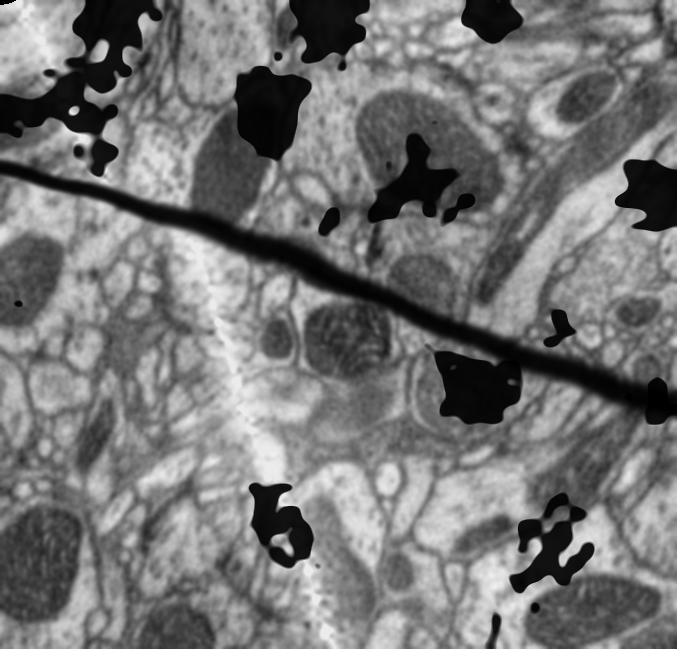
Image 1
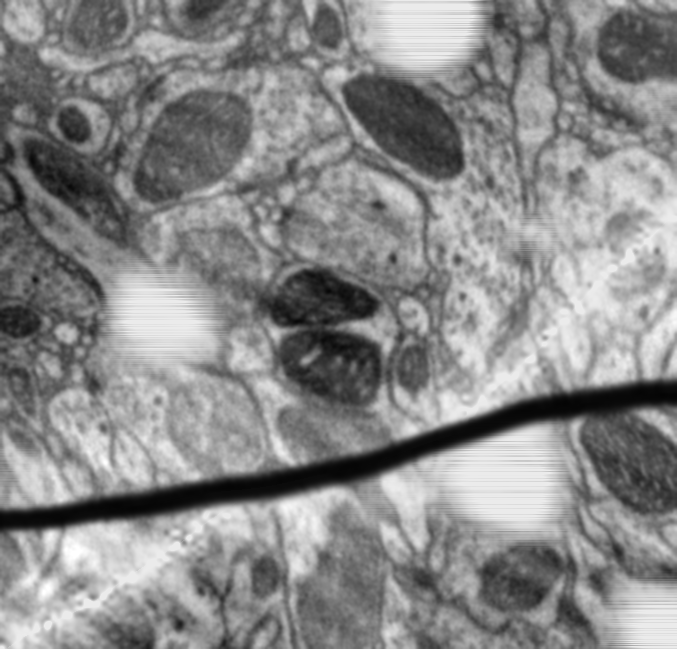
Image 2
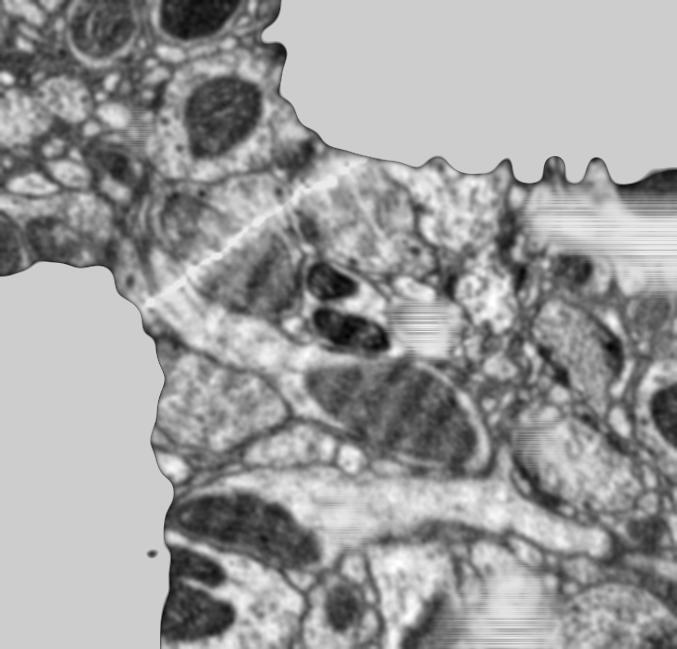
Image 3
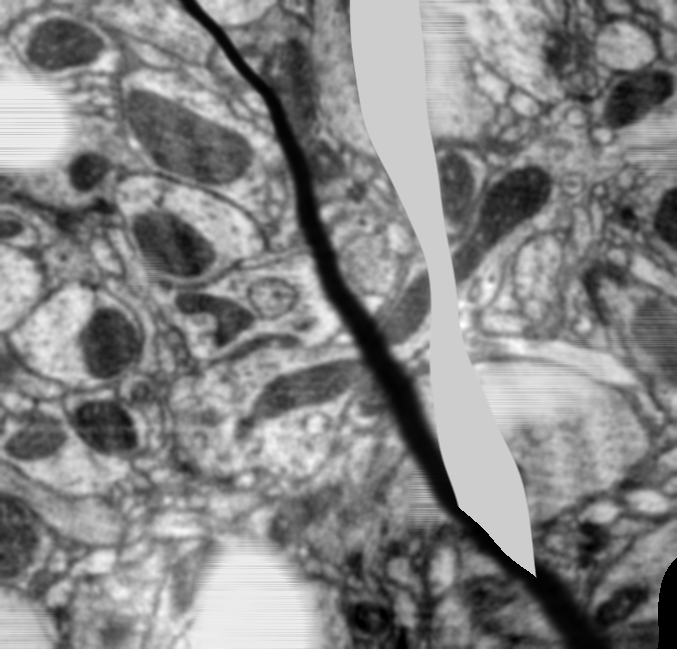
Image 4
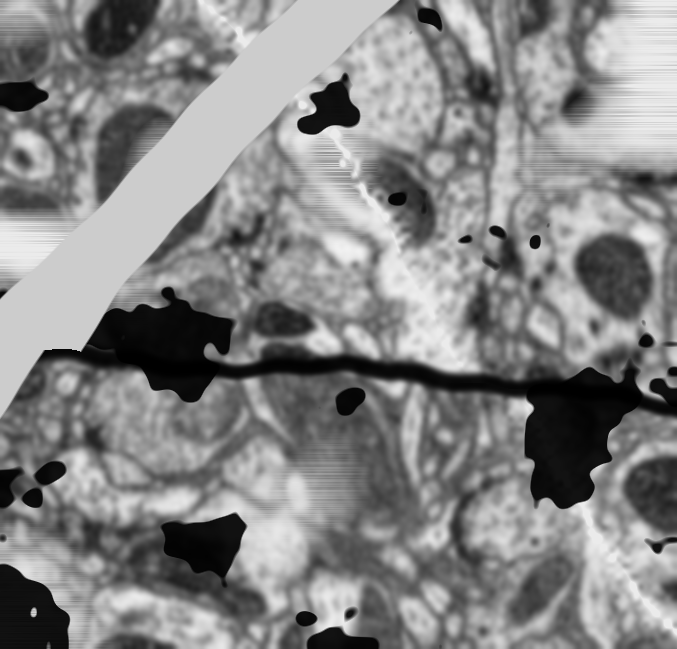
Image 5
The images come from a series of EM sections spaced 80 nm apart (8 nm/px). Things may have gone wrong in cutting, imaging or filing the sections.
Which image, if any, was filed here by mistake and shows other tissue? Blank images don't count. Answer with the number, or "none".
4

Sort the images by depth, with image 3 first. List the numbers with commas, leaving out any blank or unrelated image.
3, 5, 2, 1

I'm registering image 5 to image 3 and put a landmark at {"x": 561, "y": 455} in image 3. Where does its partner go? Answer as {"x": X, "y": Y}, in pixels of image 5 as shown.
{"x": 504, "y": 511}

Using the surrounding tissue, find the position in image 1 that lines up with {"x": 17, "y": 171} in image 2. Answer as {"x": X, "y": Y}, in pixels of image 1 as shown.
{"x": 641, "y": 145}

